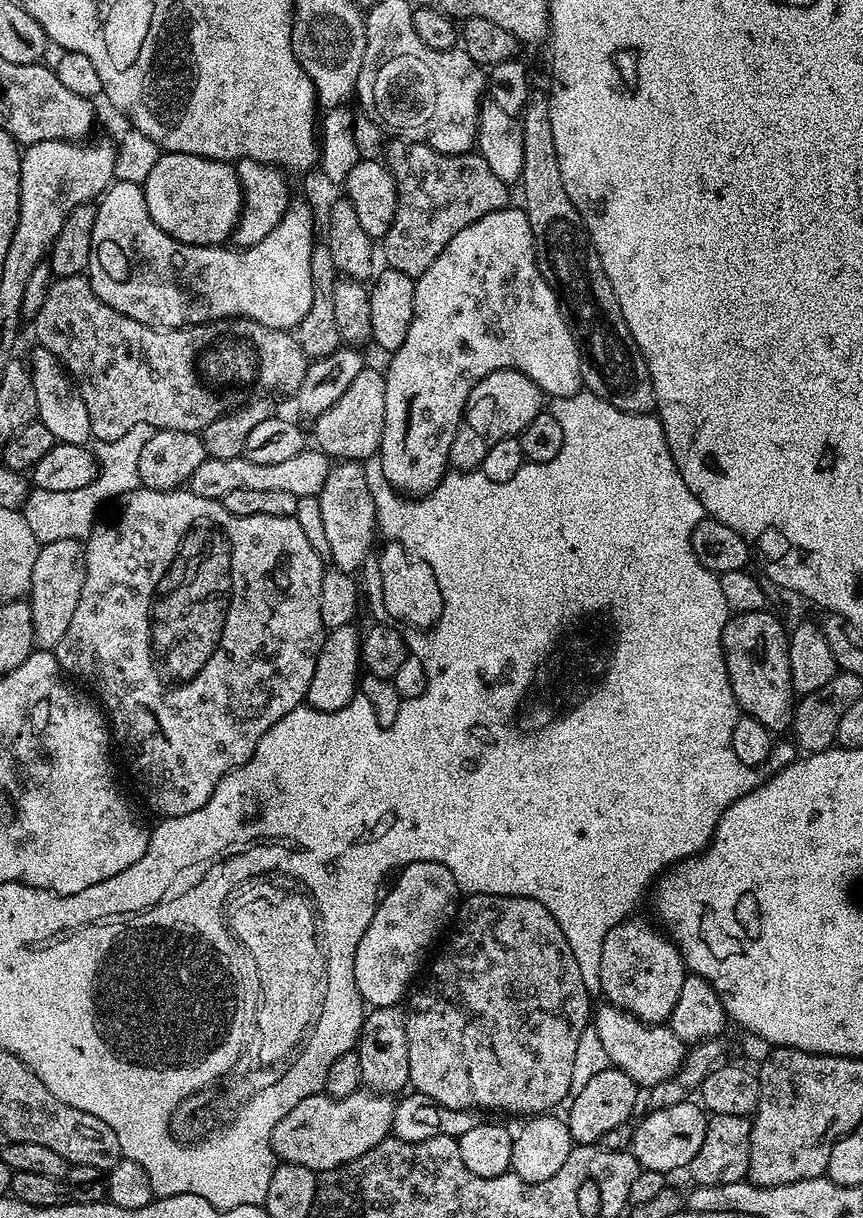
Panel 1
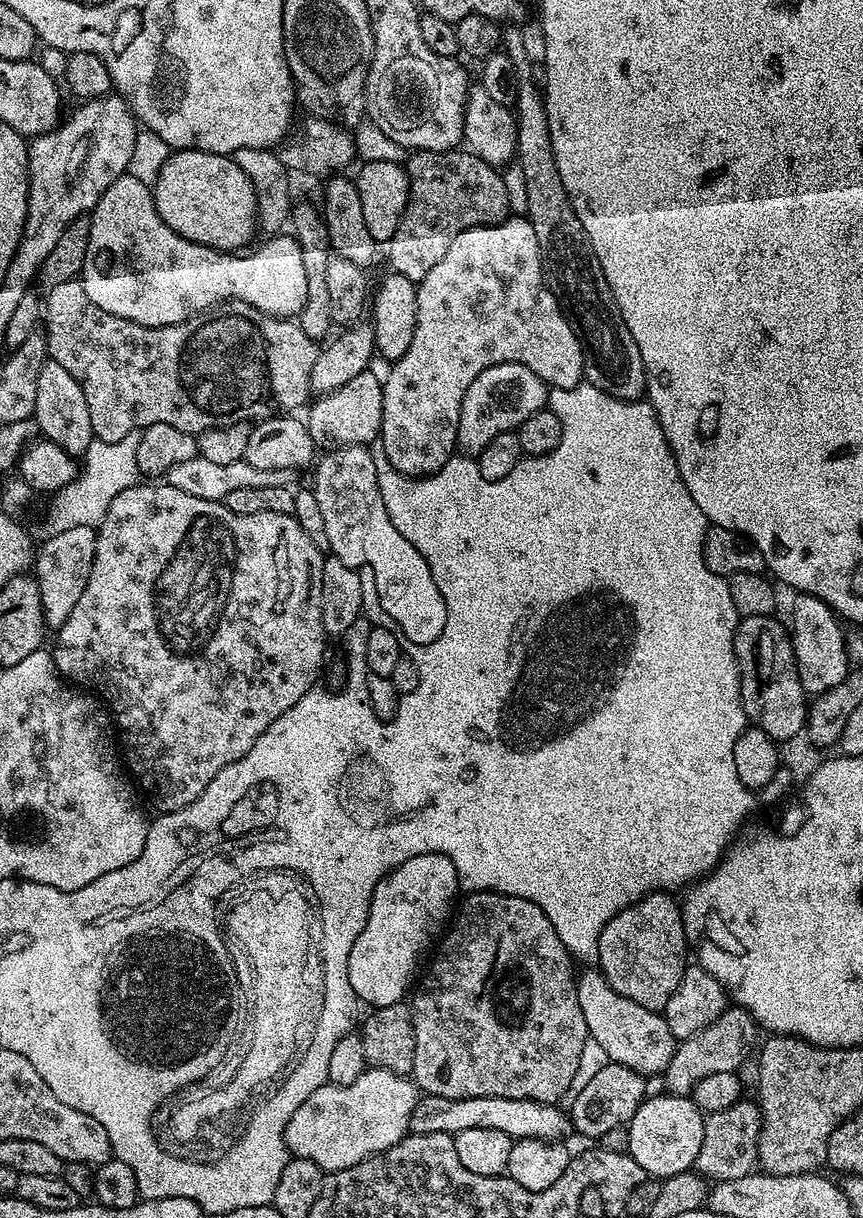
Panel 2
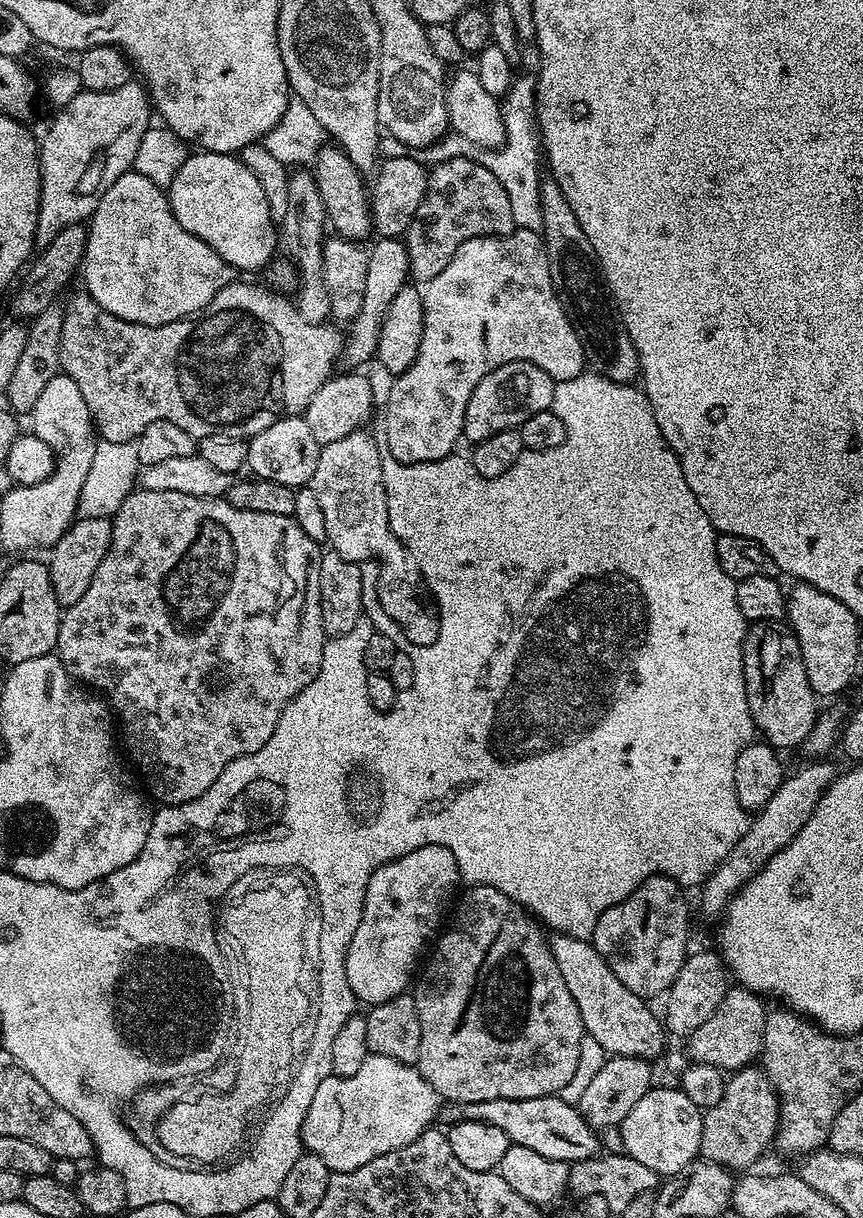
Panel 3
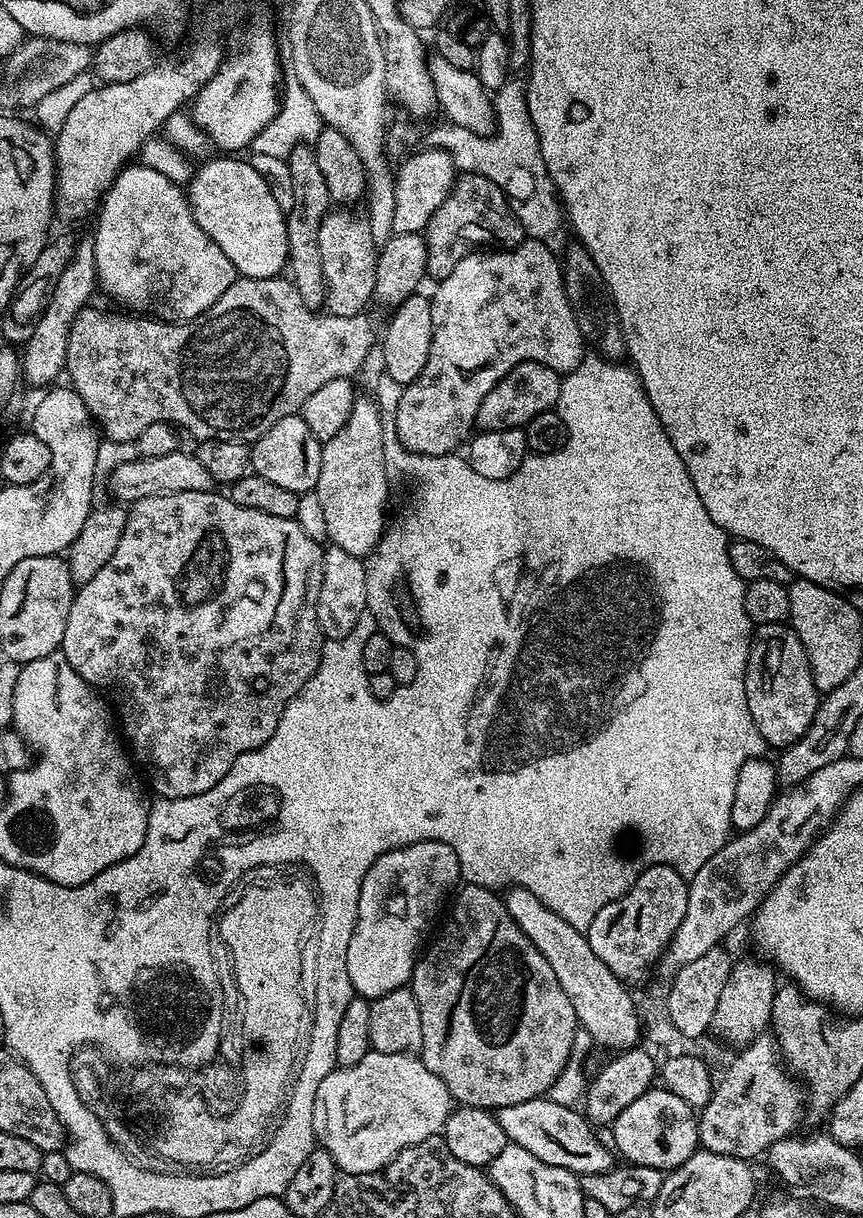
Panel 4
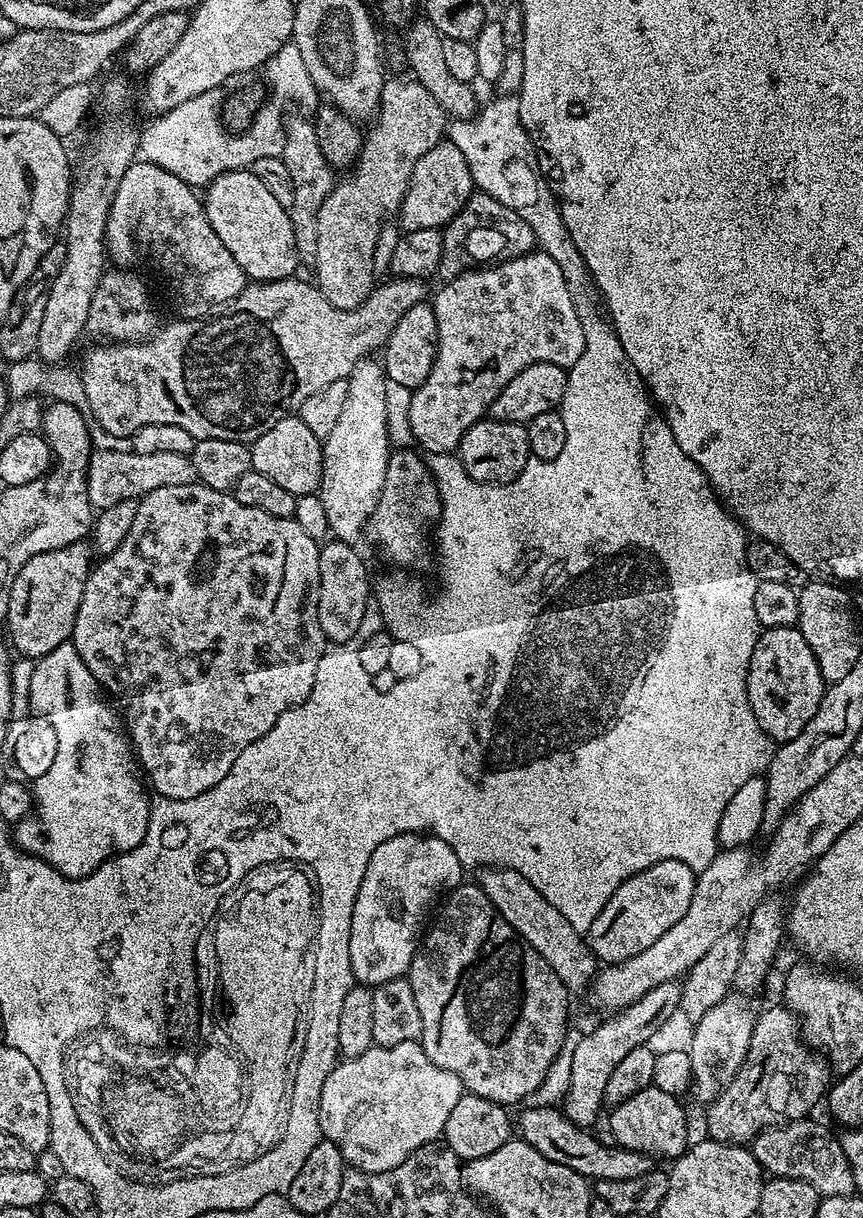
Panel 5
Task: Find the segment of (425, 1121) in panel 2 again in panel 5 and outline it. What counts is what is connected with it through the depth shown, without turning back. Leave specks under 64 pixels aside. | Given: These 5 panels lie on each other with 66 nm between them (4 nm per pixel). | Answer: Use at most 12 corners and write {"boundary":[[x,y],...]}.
{"boundary":[[528,1106],[519,1139],[593,1181],[653,1171],[644,1152],[603,1144],[556,1106]]}

